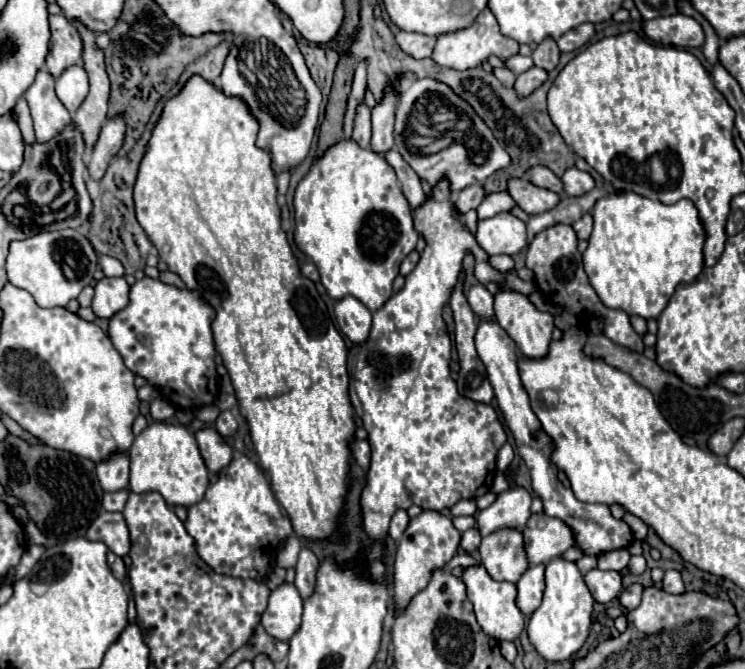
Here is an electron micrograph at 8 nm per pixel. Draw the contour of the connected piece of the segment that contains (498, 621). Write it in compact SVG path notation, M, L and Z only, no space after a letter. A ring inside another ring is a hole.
M482 565L468 567L462 575L462 581L466 583L468 599L474 605L474 613L482 631L496 641L516 641L524 629L524 617L516 605L516 587L512 583L494 581Z

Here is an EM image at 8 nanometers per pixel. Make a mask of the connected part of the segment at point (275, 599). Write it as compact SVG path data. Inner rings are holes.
M282 583L272 591L268 609L262 615L262 627L274 639L288 641L298 631L302 619L302 597L294 585Z

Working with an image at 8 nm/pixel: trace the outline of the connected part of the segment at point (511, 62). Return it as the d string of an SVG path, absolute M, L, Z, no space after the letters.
M514 55L514 57L510 57L510 59L506 61L506 67L508 67L512 73L516 73L516 75L528 71L532 65L534 65L532 59L530 59L530 57L522 57L522 55Z

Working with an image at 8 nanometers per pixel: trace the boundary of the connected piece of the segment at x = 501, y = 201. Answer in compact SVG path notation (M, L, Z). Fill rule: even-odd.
M504 191L504 193L492 193L492 195L488 195L482 201L482 205L476 209L476 213L478 213L478 219L488 219L492 215L510 211L512 207L514 207L514 199L510 197L508 191Z

